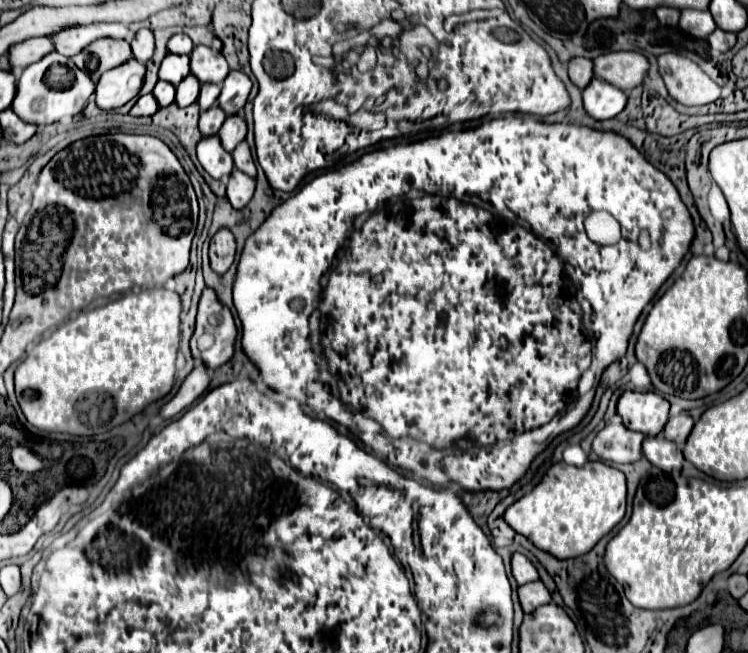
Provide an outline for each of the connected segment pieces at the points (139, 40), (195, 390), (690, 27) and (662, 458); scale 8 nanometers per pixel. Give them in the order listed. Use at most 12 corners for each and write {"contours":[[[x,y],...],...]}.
{"contours":[[[140,29],[132,39],[134,59],[146,63],[154,53],[154,35]],[[196,363],[180,391],[160,407],[172,419],[206,391],[208,373]],[[684,9],[680,27],[698,39],[716,29],[710,11]],[[662,435],[646,437],[642,451],[664,471],[682,469],[682,449]]]}

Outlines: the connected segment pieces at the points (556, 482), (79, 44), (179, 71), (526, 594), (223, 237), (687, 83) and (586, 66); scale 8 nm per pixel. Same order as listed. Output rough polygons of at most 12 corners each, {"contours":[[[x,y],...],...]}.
{"contours":[[[554,463],[504,519],[556,559],[626,513],[622,471]],[[92,23],[52,35],[74,57],[96,39],[128,39],[128,25]],[[168,53],[160,79],[178,85],[190,75],[188,55]],[[542,581],[520,587],[518,597],[524,613],[552,603]],[[228,229],[210,243],[210,267],[224,275],[234,263],[236,243]],[[658,57],[668,93],[682,105],[708,105],[722,87],[692,59]],[[574,57],[568,73],[574,85],[584,89],[594,77],[594,63]]]}

